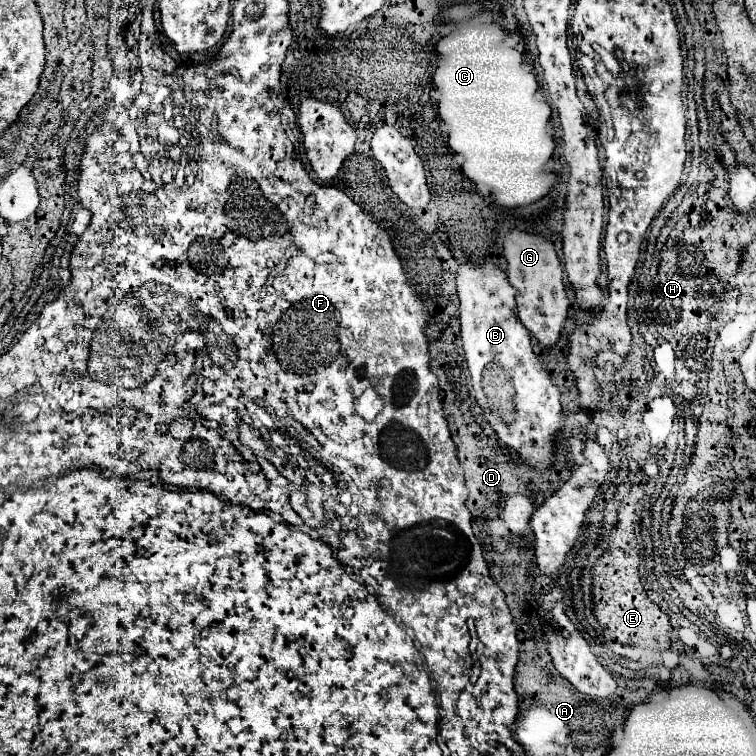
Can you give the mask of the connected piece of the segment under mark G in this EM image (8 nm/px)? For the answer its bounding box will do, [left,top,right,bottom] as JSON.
[503,229,569,347]

